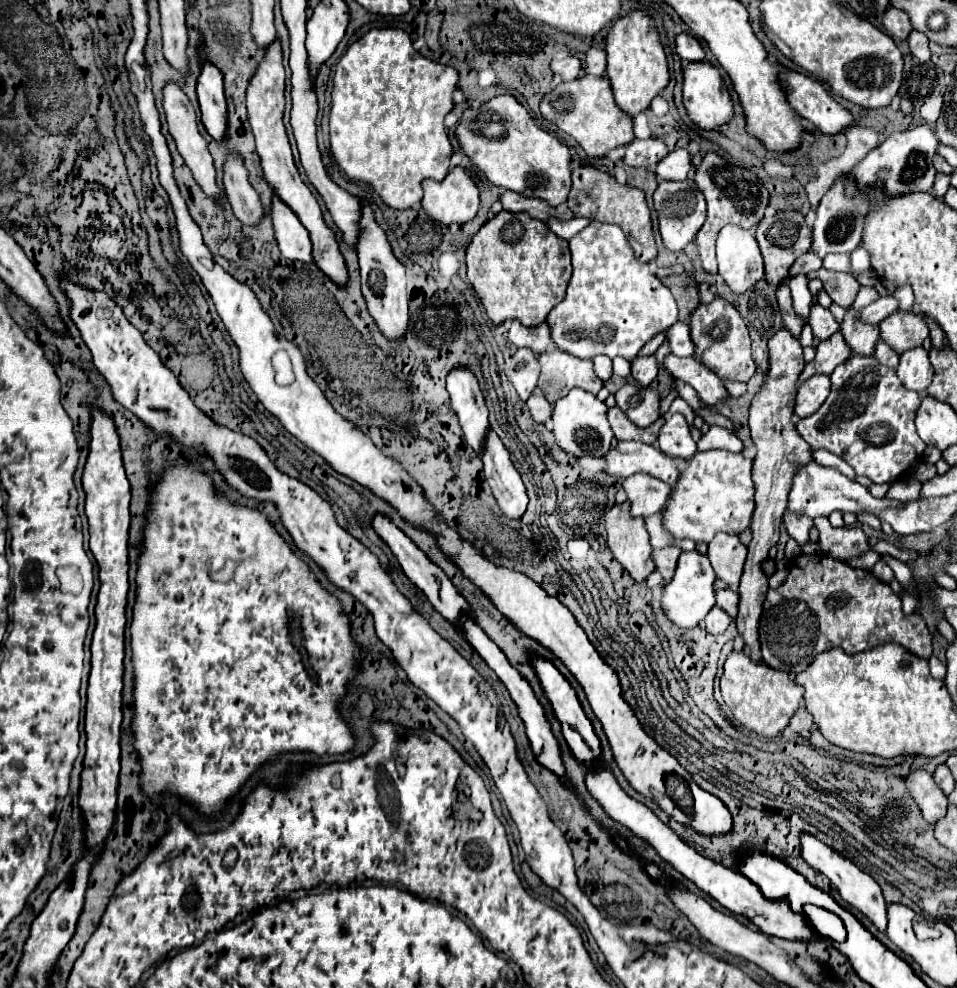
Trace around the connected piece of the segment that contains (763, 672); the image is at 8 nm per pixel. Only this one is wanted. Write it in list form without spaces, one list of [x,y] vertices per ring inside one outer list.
[[[731,652],[725,662],[725,672],[721,676],[723,700],[731,708],[733,716],[747,730],[759,736],[765,736],[765,738],[779,736],[787,728],[791,716],[799,710],[803,692],[805,692],[803,686],[795,684],[795,680],[787,672],[767,668],[765,664],[757,664],[743,652],[741,654]]]

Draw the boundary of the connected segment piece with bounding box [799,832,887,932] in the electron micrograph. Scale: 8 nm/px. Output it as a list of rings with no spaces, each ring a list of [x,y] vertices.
[[[801,832],[799,836],[799,842],[801,842],[801,856],[803,860],[817,872],[821,872],[823,876],[827,876],[831,880],[831,884],[839,890],[841,898],[845,902],[849,902],[853,908],[857,908],[859,912],[863,912],[879,930],[885,932],[887,928],[887,902],[883,900],[883,894],[881,894],[881,888],[879,884],[875,882],[875,878],[871,878],[869,874],[865,874],[863,870],[859,870],[849,858],[845,858],[843,854],[839,854],[837,850],[829,848],[827,844],[823,844],[819,838],[815,838],[813,834],[809,832]]]

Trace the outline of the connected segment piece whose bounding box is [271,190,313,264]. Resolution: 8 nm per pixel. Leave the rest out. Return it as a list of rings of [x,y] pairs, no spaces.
[[[275,190],[271,198],[271,220],[281,254],[289,260],[299,260],[305,264],[313,262],[311,240],[307,236],[307,230],[303,228],[303,224],[299,224],[299,218],[291,212],[291,208],[287,208],[283,200],[279,200]]]

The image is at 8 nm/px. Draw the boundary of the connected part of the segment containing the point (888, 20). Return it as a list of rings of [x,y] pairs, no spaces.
[[[887,6],[887,12],[883,14],[883,20],[881,24],[885,26],[887,34],[893,36],[893,38],[901,38],[905,40],[911,32],[911,24],[909,24],[909,16],[899,10],[899,8],[893,8],[893,6]]]

